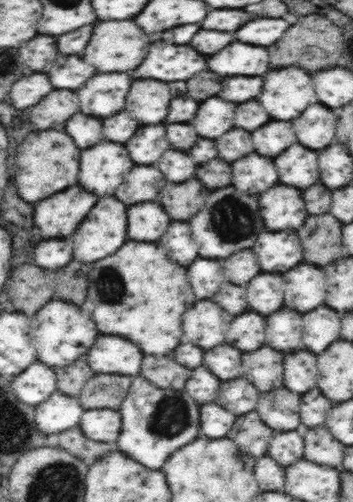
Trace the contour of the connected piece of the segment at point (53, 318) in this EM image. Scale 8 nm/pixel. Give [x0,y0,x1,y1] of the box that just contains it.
[31,301,98,367]

